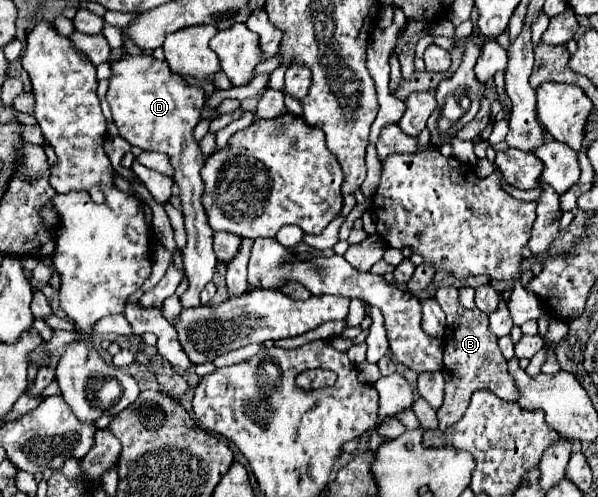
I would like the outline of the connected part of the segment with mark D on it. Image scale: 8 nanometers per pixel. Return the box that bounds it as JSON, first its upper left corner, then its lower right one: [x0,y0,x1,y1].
[106,53,216,309]

